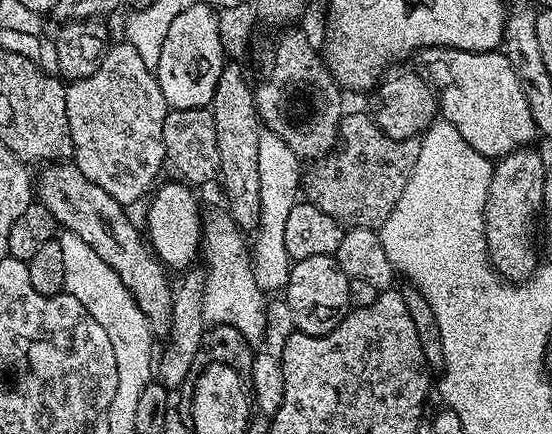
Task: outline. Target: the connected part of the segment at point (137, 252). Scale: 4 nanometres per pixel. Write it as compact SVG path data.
M69 160L50 163L45 166L42 174L36 177L37 204L48 207L52 211L55 222L65 232L76 235L120 275L124 287L134 296L134 302L144 311L150 324L151 334L169 334L172 319L172 303L174 289L172 281L166 278L167 266L148 244L143 232L130 222L127 210L108 191L96 187L92 179L87 179L84 171L80 171Z

